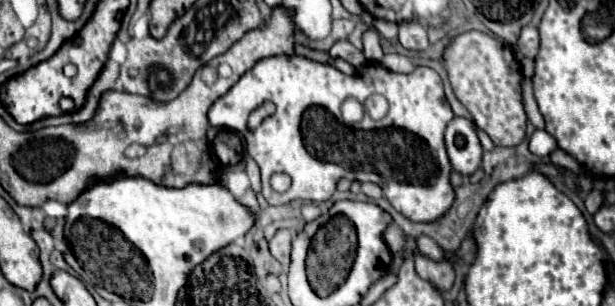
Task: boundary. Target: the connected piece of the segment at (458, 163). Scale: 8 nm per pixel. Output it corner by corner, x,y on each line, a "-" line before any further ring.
453,117
445,131
445,145
451,165
461,175
471,175
481,165
481,143
475,123
465,117

